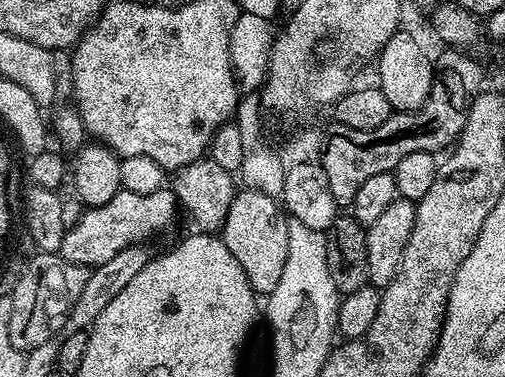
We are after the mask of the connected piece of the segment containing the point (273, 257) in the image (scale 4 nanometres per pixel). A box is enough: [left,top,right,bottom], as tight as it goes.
[220,191,288,294]

